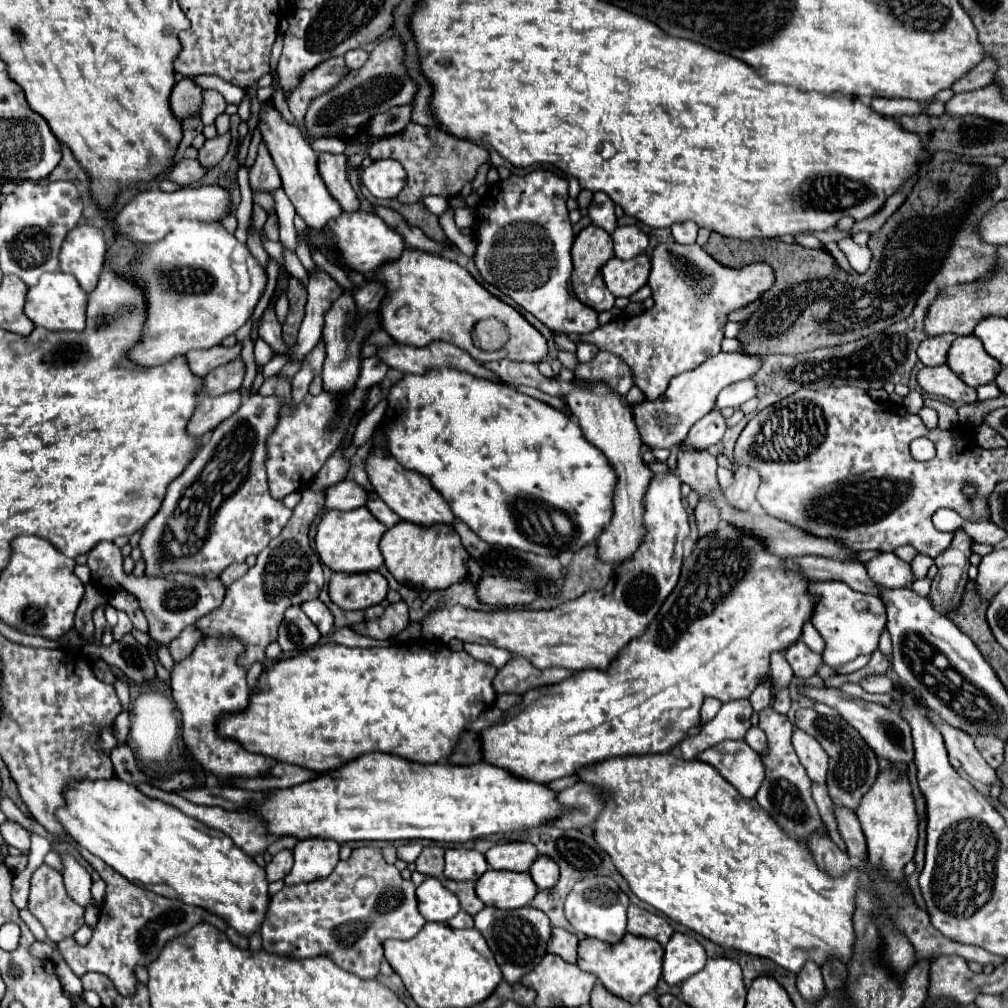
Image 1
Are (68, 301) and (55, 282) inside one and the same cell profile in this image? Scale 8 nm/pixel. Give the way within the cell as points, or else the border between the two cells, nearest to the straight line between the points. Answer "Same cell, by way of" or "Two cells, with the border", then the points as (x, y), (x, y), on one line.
Same cell, by way of (75, 292)

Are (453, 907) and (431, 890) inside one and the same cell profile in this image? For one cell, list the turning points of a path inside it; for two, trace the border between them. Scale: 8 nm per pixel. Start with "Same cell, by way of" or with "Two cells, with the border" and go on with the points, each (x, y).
Same cell, by way of (453, 905), (442, 897)

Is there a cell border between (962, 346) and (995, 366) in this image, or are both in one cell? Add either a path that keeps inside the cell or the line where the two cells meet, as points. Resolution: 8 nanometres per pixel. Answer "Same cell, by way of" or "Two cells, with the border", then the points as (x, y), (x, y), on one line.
Same cell, by way of (973, 363)

